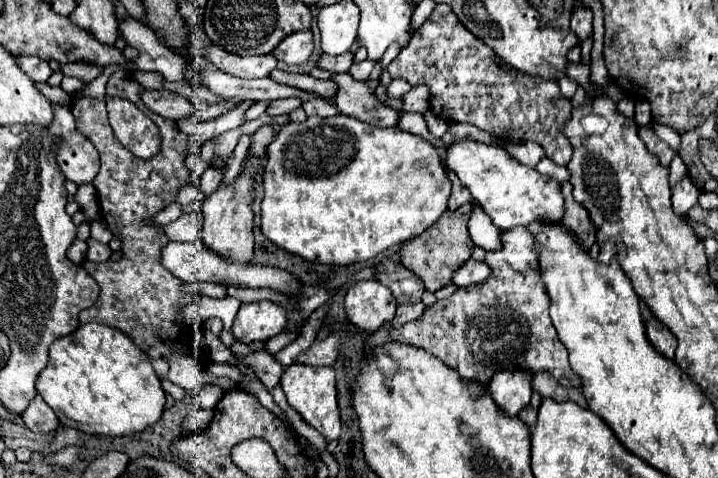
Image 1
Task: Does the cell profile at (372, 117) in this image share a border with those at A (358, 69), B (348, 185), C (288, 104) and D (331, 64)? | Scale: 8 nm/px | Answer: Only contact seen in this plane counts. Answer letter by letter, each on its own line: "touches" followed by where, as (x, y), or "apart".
A: touches (356, 79)
B: touches (366, 122)
C: apart
D: touches (341, 72)

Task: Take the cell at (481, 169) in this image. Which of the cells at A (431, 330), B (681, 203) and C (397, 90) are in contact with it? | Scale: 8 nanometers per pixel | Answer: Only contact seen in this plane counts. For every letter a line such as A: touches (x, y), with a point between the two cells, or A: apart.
A: touches (517, 227)
B: apart
C: apart

